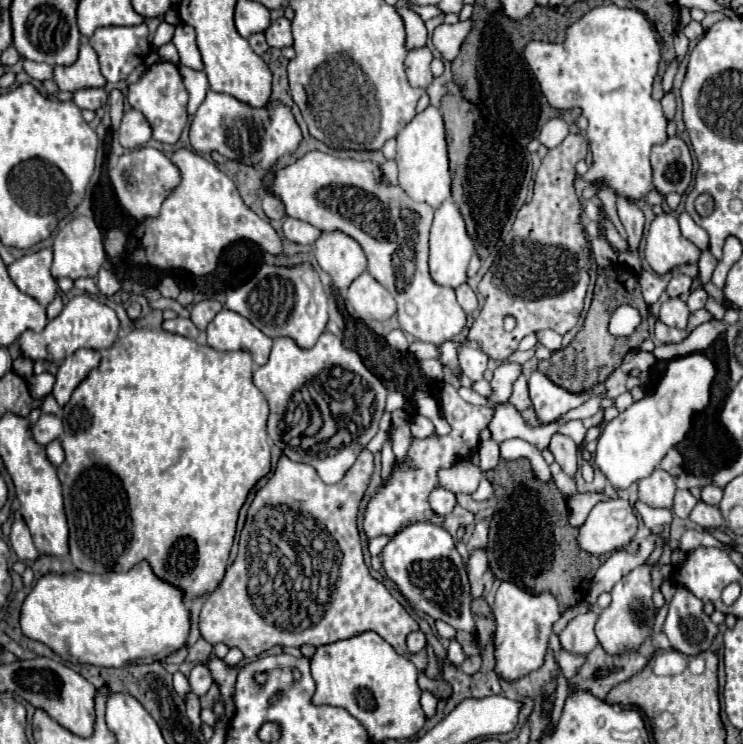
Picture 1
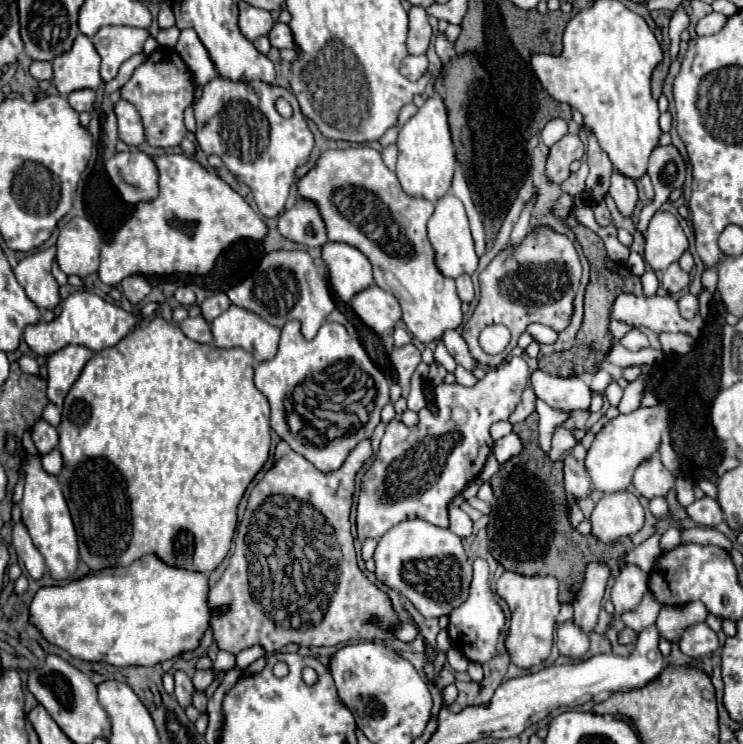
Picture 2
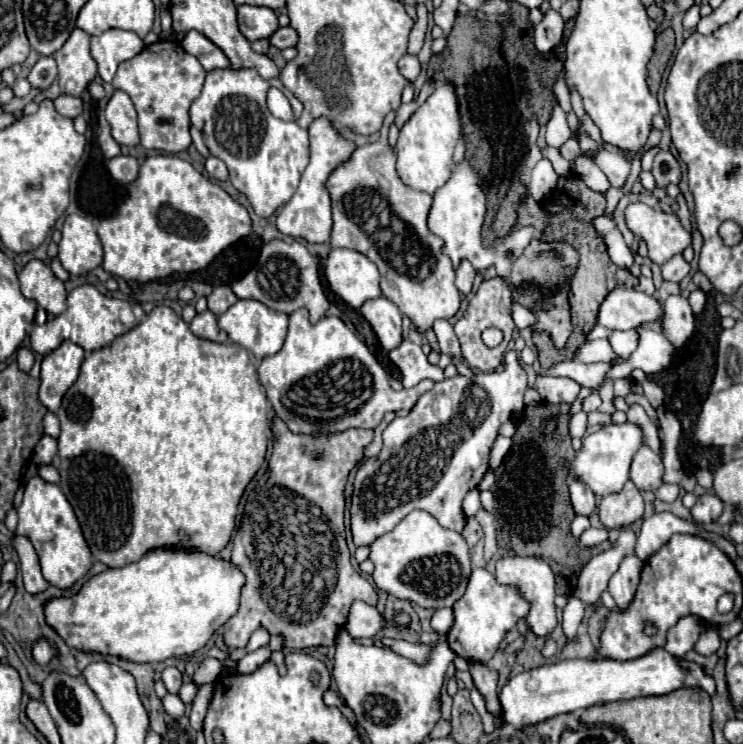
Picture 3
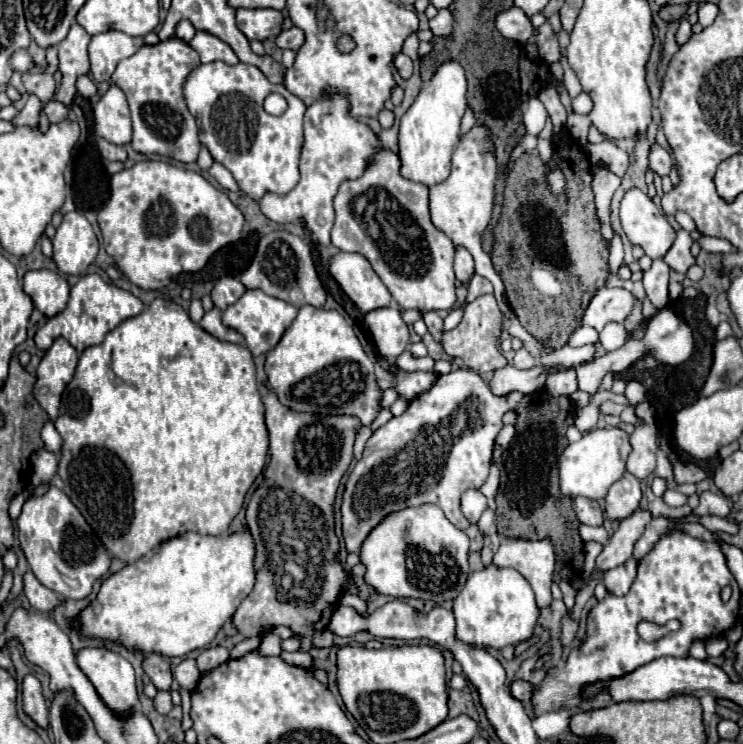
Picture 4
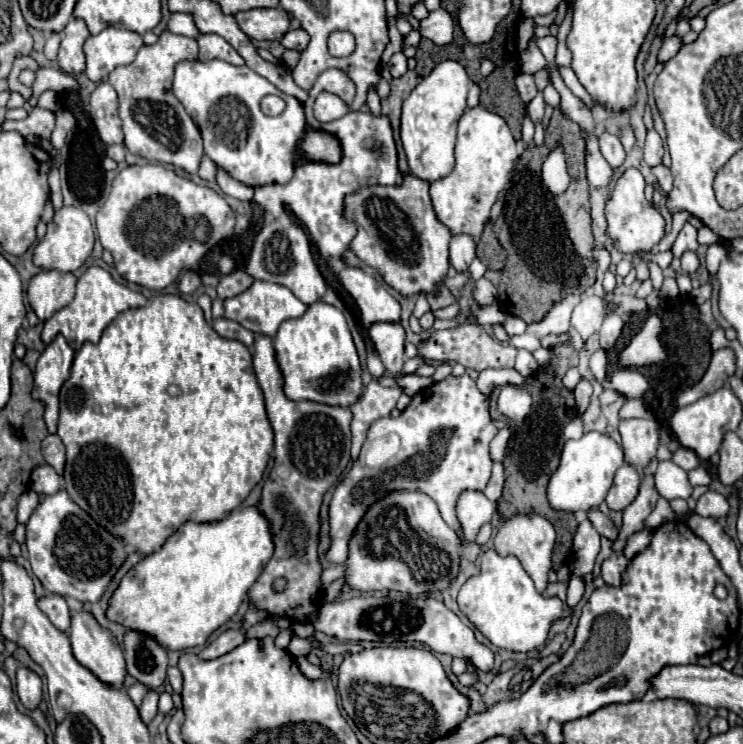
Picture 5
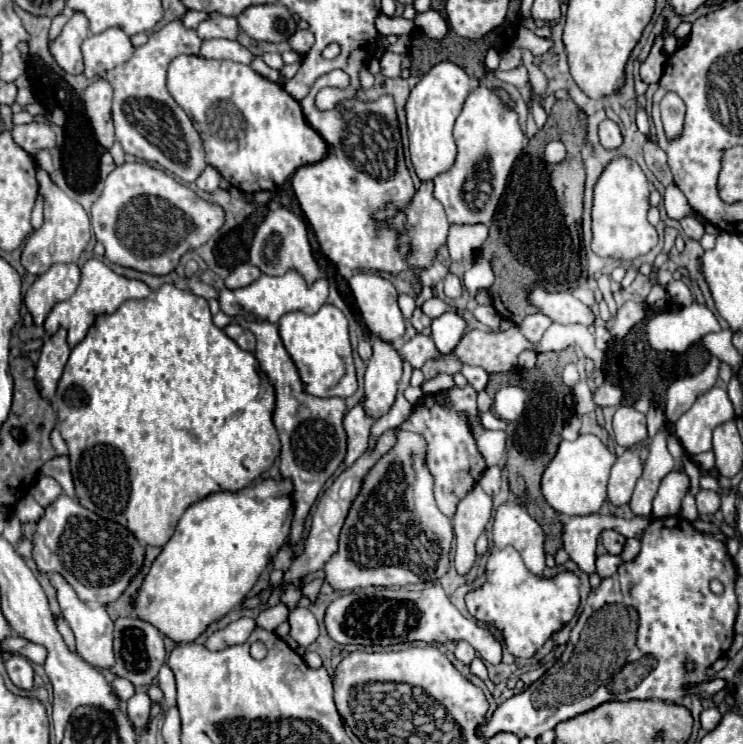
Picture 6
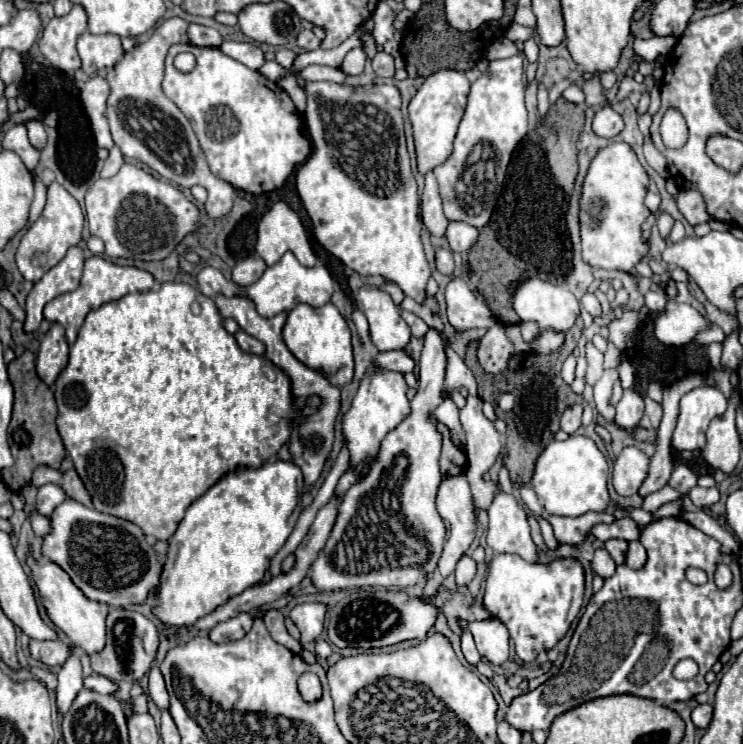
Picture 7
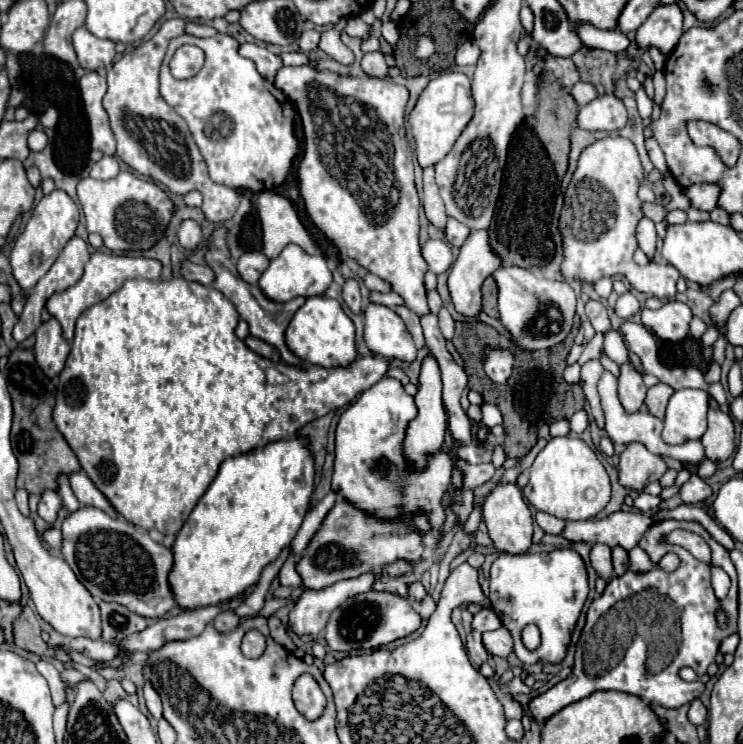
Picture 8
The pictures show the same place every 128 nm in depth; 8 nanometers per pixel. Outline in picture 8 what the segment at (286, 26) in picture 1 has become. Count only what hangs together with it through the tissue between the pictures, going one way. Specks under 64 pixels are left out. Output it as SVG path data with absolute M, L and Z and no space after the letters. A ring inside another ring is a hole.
M304 30L298 46L300 46L302 52L312 52L312 50L318 48L318 42L320 42L320 32L318 30Z

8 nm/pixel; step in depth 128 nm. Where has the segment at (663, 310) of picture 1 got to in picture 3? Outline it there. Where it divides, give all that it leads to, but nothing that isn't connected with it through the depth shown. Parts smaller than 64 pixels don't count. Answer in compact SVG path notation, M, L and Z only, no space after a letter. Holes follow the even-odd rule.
M628 288L610 290L596 318L600 326L610 330L632 330L652 320L660 320L660 302L644 292ZM698 288L689 295L688 300L693 313L697 315L705 308L707 294Z

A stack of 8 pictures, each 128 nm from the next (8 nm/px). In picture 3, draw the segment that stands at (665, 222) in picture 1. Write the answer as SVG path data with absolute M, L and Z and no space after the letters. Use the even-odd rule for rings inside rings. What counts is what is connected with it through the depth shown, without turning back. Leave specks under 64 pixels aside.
M644 202L626 206L626 226L636 238L646 242L648 256L658 266L692 244L692 234L682 228L676 214L666 214Z

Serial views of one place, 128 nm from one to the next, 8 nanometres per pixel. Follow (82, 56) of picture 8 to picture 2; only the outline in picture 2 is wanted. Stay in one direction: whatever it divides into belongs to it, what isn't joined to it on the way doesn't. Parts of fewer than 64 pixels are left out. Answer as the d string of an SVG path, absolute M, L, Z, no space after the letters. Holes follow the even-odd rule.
M130 26L100 28L92 36L92 44L102 58L102 66L100 66L102 80L110 82L124 60L128 60L134 54L140 54L146 38L148 32L142 28L130 28Z

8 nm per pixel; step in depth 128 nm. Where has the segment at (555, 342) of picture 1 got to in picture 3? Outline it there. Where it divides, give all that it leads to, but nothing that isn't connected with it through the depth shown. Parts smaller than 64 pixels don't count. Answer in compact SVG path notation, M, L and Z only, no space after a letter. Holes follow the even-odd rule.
M514 302L512 304L512 320L514 320L514 324L518 326L518 328L530 328L530 326L534 326L534 314L530 312L530 310L526 310L522 304L518 304L518 302Z

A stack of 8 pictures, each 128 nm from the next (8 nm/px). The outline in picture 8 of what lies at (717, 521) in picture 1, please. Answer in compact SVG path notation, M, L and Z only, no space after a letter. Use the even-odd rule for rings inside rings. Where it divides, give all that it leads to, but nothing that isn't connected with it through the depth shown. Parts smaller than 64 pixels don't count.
M692 474L690 480L680 488L680 498L684 500L684 504L702 504L710 494L710 486L698 474Z

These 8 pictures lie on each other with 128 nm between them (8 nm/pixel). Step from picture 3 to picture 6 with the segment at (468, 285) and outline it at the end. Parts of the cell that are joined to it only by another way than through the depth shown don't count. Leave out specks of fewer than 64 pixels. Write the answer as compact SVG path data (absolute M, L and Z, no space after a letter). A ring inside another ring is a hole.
M452 224L450 234L448 234L448 250L452 260L472 260L482 242L488 236L488 228L484 224Z

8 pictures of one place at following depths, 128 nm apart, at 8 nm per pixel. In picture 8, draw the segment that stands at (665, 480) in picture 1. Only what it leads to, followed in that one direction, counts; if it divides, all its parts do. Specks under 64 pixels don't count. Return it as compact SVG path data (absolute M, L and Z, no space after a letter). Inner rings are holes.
M634 362L620 364L618 396L620 396L620 402L624 404L626 412L638 412L646 398L646 386L642 380L642 372L636 368Z

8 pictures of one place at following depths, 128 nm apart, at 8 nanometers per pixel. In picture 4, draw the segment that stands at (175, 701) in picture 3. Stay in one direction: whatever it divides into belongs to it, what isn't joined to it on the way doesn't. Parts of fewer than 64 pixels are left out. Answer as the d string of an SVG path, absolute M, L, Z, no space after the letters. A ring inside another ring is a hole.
M158 692L154 698L154 708L160 714L168 714L172 710L172 700L170 700L170 692Z

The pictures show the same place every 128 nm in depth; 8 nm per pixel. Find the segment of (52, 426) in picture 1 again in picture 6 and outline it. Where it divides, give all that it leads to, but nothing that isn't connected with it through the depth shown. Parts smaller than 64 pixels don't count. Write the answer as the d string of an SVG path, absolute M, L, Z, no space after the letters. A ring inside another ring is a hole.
M38 476L36 482L34 482L34 488L30 490L30 494L34 496L34 500L46 508L50 506L60 494L62 494L62 488L60 484L54 480L54 478L48 478L48 476Z

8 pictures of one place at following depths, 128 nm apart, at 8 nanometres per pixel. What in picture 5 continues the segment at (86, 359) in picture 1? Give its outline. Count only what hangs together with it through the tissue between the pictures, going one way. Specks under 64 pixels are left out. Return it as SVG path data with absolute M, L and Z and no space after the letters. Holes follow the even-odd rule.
M58 334L42 352L38 358L36 370L34 370L34 390L32 396L46 406L46 426L50 434L56 434L56 422L58 422L58 392L64 384L64 380L70 376L74 350L68 346L62 334Z

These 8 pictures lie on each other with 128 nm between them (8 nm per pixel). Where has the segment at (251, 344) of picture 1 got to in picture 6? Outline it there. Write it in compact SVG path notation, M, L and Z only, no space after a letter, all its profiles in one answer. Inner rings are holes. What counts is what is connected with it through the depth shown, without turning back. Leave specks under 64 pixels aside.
M288 270L284 276L262 274L260 280L252 282L246 288L238 288L238 290L220 288L218 290L220 308L224 314L228 314L228 316L240 314L246 320L268 320L268 322L278 322L286 312L294 312L294 310L302 310L306 314L316 314L320 310L320 306L326 302L326 298L328 298L328 280L326 278L318 278L314 284L306 284L306 280L296 270Z

